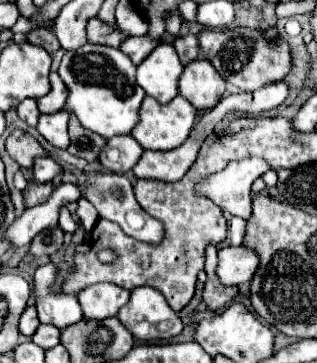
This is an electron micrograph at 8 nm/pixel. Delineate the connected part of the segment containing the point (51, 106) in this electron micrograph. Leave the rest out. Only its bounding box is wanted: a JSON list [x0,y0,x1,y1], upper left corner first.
[38,69,68,113]

